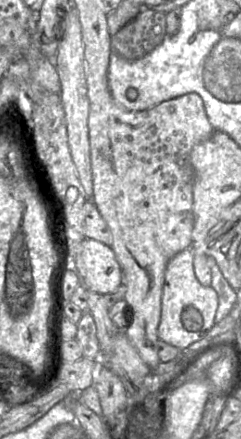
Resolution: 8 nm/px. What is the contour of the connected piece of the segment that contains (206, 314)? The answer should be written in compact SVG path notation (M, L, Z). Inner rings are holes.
M186 248L168 262L164 276L158 337L180 350L192 347L212 329L219 305L217 292L211 286L203 286L196 278L193 262L193 250Z

